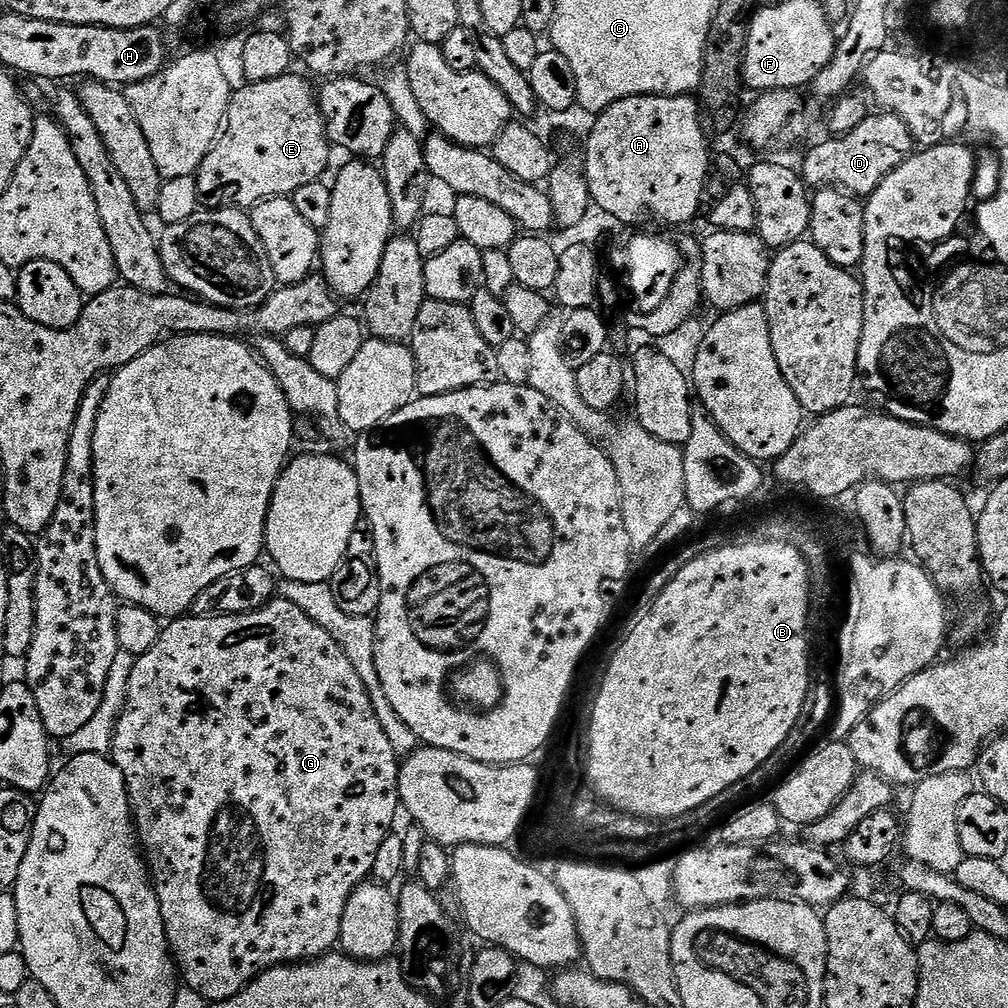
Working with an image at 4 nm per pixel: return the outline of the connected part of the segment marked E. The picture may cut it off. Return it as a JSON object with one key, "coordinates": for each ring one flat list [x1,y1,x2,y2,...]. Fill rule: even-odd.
{"coordinates":[[289,74,282,78,270,78,270,82,258,82,257,84,245,83,243,85,244,88,237,87,235,91,233,91,232,101,228,103,228,115,224,121,224,127,220,135,216,137,216,143,212,145,212,148,206,154,202,166,195,174,201,201,208,203,209,200,209,205,219,206,221,208,248,210,262,203,263,200,269,200,272,196,291,197,292,192,298,190,298,186,306,186,306,182,314,182,325,175,323,172,328,168,328,148,330,149,328,126,324,115,320,112,318,92,314,84,313,88,311,84,313,81,309,79,307,75,304,75,305,77,296,75,297,74]]}

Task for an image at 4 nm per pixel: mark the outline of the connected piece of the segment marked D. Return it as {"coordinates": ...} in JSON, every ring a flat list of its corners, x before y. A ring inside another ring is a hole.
{"coordinates":[[883,110,870,114,866,122,854,126,841,136,832,136,816,144,804,156,802,175,809,189,819,190,825,186,839,188,857,198,867,198,878,190,878,186,902,162,913,155,914,137,912,132,893,112]]}

